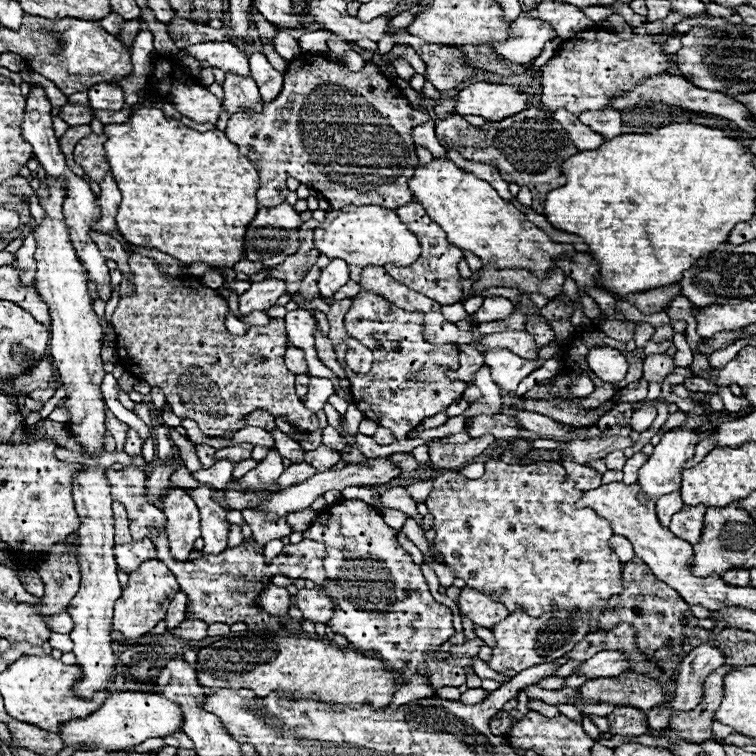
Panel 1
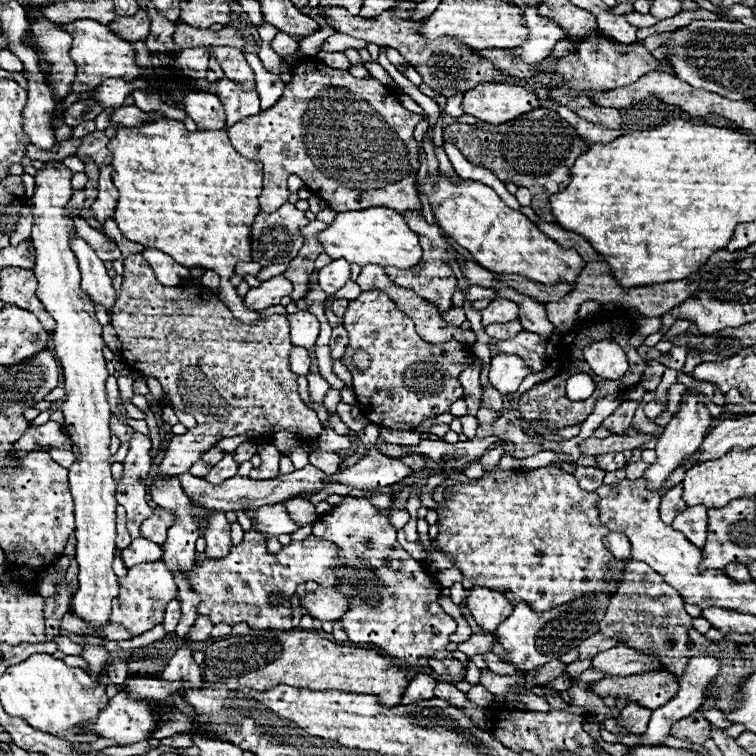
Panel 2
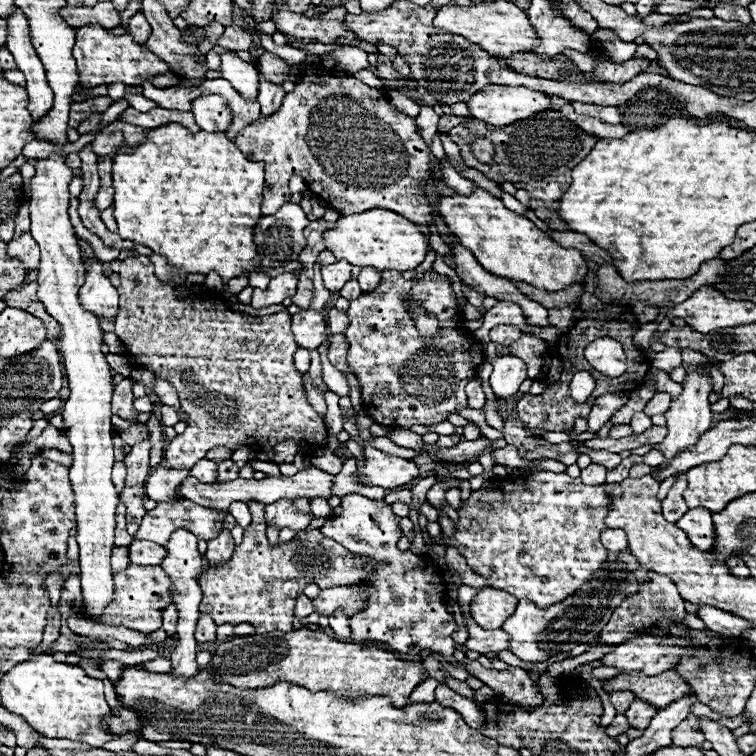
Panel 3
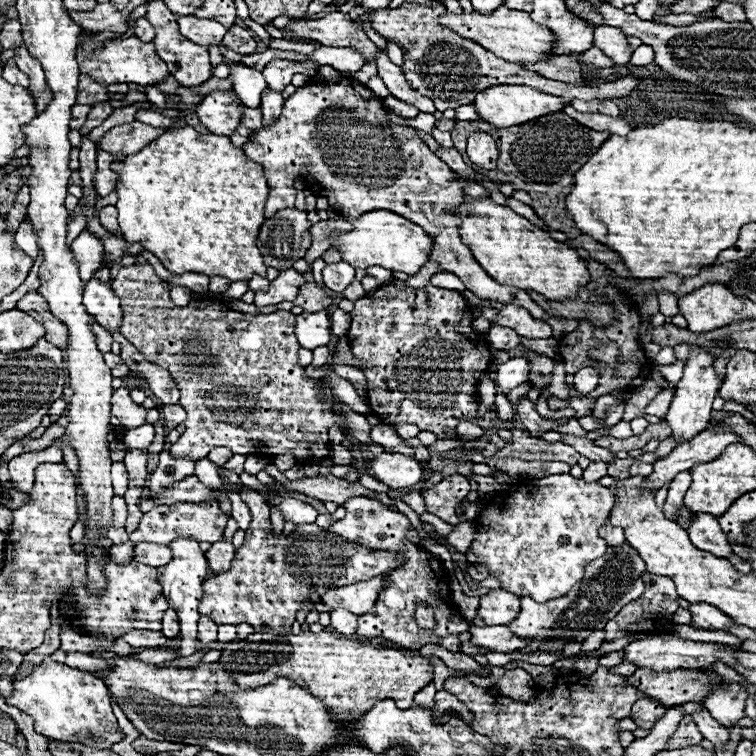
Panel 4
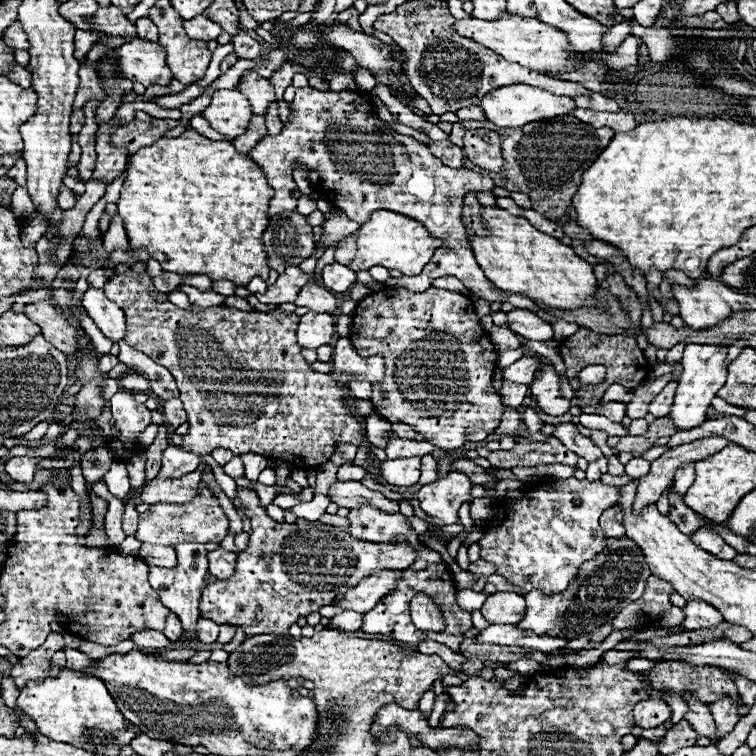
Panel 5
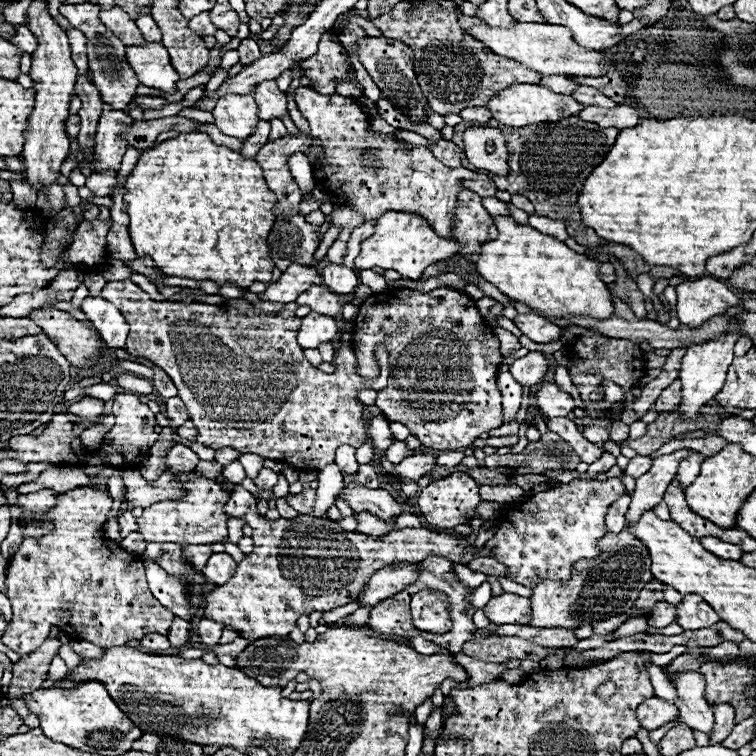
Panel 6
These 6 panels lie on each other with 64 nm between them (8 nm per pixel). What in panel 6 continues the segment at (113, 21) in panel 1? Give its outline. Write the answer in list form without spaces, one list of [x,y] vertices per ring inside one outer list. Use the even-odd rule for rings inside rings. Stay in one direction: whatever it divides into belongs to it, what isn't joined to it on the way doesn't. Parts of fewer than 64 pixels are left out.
[[[142,16],[136,20],[142,36],[148,40],[148,42],[160,42],[162,40],[162,34],[160,34],[160,28],[158,24],[152,20],[152,16]]]

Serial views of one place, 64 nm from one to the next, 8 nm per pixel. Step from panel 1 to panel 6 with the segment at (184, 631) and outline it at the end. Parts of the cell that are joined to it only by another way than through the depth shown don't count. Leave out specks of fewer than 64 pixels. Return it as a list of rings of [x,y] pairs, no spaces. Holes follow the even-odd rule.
[[[204,618],[198,622],[198,636],[206,646],[216,646],[220,642],[220,634],[222,634],[222,624]]]

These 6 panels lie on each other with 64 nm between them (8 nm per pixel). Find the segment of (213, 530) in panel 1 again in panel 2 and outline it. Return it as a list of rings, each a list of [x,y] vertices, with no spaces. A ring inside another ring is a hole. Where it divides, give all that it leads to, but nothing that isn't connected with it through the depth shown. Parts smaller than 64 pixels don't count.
[[[210,512],[208,530],[204,532],[206,538],[206,558],[224,558],[232,548],[230,540],[230,524],[220,512]]]

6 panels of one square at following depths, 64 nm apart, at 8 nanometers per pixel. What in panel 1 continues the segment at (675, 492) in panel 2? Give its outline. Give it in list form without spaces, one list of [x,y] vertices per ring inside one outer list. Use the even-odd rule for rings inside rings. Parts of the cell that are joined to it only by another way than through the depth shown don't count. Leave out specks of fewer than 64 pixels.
[[[670,492],[668,496],[660,496],[658,502],[656,502],[656,514],[658,514],[658,520],[668,526],[672,516],[676,512],[680,512],[680,508],[684,508],[684,502],[680,498],[680,492]]]

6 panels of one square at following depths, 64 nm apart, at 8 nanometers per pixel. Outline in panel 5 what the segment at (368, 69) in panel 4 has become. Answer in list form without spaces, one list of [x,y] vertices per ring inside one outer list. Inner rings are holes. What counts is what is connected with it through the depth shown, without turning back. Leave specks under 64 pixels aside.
[[[359,68],[354,76],[354,81],[361,91],[370,92],[376,85],[376,79],[365,68]]]

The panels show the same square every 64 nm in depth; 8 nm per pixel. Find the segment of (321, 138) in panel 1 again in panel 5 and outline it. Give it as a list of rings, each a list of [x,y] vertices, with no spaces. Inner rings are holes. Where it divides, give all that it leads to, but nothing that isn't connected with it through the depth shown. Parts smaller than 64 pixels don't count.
[[[310,86],[296,88],[290,122],[280,134],[260,140],[250,152],[250,158],[264,170],[270,188],[276,192],[270,200],[270,216],[296,210],[296,200],[302,194],[292,180],[292,166],[294,162],[302,162],[310,170],[314,192],[344,210],[348,218],[358,224],[370,220],[376,210],[392,210],[422,222],[432,236],[446,242],[446,248],[436,250],[418,276],[388,278],[384,286],[424,292],[434,278],[456,276],[478,298],[488,302],[510,302],[516,308],[534,308],[532,300],[524,296],[492,290],[490,280],[486,280],[484,272],[480,272],[480,266],[466,242],[466,232],[460,222],[464,192],[492,192],[494,180],[468,168],[444,166],[422,142],[386,130],[374,112],[372,96],[368,92],[322,92]]]

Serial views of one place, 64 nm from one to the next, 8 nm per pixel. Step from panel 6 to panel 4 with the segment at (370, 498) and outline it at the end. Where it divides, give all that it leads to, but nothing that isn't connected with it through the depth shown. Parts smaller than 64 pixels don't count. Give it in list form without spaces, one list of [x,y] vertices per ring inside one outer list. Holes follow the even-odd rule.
[[[328,476],[328,478],[304,478],[304,480],[296,480],[296,482],[288,482],[288,484],[280,484],[284,488],[290,488],[294,492],[306,494],[310,498],[320,498],[324,502],[334,502],[338,506],[346,504],[350,498],[354,496],[368,496],[372,500],[376,500],[376,494],[372,490],[366,490],[360,482],[346,482],[340,480],[336,476]]]

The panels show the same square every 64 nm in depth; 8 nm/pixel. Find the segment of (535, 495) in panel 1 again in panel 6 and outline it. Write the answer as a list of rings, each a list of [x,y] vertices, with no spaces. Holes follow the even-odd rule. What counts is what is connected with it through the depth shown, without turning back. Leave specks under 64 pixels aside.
[[[622,476],[608,478],[604,482],[590,482],[590,480],[576,480],[570,484],[560,484],[554,490],[540,492],[532,496],[532,500],[520,502],[516,510],[510,514],[504,514],[502,518],[502,532],[496,532],[494,538],[486,542],[488,548],[494,550],[494,558],[508,566],[510,578],[518,584],[524,584],[528,588],[534,588],[540,580],[568,580],[572,564],[580,558],[592,558],[598,556],[598,540],[604,536],[604,516],[612,502],[616,502],[622,494],[626,494],[626,488],[622,484]]]

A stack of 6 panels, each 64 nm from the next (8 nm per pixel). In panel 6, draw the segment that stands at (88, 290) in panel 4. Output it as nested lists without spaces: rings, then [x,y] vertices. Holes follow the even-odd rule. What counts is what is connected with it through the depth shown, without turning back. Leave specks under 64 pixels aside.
[[[96,296],[86,298],[82,302],[82,310],[86,318],[94,324],[94,328],[100,332],[108,348],[124,348],[128,336],[128,324],[114,304],[108,304],[100,296]]]

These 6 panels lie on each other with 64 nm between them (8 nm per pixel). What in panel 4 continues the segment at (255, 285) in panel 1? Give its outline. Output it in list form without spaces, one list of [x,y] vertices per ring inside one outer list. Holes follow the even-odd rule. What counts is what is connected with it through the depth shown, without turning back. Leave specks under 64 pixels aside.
[[[288,268],[280,272],[280,276],[270,284],[268,292],[256,292],[256,306],[270,306],[270,304],[282,304],[282,302],[294,302],[298,296],[300,286],[304,284],[304,276],[296,272],[294,268]]]

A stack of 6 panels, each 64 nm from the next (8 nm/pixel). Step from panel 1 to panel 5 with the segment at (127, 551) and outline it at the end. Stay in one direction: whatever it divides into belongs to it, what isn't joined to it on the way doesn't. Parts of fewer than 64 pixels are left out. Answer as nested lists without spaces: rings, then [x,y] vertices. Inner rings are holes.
[[[144,544],[138,556],[148,566],[162,566],[162,568],[176,568],[176,550],[174,546],[160,546],[160,544]]]

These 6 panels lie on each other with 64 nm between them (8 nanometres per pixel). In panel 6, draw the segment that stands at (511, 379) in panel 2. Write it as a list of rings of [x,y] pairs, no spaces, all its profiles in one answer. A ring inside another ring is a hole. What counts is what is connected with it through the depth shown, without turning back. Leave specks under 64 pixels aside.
[[[528,352],[524,358],[518,358],[510,364],[510,372],[516,382],[522,386],[534,386],[544,380],[550,370],[550,360],[542,352]]]

